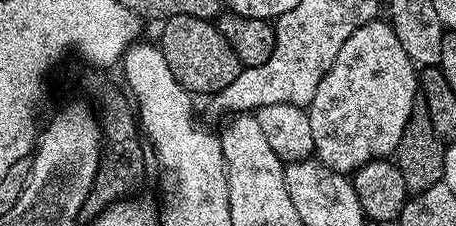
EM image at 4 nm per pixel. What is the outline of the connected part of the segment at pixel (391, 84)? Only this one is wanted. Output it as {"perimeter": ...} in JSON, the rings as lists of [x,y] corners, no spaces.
{"perimeter":[[[377,17],[369,23],[353,27],[342,49],[338,49],[334,65],[328,67],[312,102],[306,107],[310,133],[314,133],[315,158],[325,163],[331,171],[351,173],[362,161],[391,156],[402,141],[406,121],[412,116],[418,103],[417,74],[412,58],[406,53],[406,49],[402,49],[402,41],[398,41],[391,23]]]}

